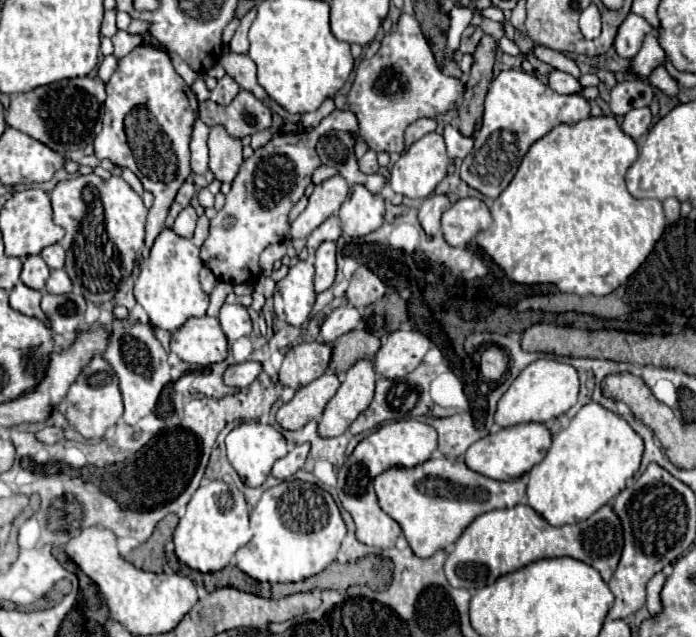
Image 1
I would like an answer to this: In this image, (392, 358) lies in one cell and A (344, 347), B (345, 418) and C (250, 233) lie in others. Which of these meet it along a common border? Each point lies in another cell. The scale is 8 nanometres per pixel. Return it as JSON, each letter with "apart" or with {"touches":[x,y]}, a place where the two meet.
{"A":{"touches":[378,350]},"B":{"touches":[374,370]},"C":"apart"}

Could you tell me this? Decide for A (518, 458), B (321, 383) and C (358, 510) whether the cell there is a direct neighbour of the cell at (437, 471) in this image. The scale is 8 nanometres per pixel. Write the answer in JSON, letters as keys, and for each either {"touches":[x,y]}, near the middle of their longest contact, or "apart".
{"A":{"touches":[489,476]},"B":"apart","C":{"touches":[378,500]}}

